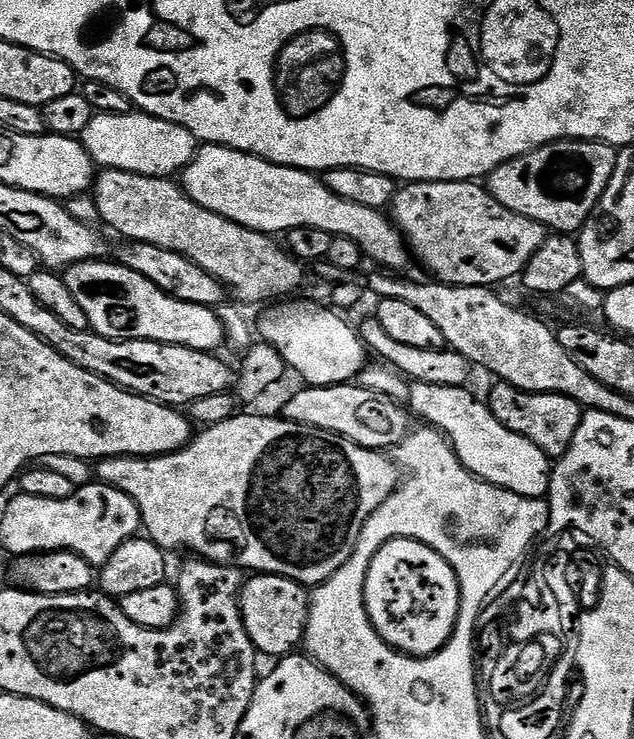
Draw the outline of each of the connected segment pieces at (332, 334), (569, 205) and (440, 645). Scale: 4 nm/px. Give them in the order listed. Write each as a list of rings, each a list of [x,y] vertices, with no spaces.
[[[292,298],[289,300],[284,300],[281,302],[273,303],[272,305],[269,305],[268,307],[265,307],[263,311],[264,313],[261,314],[258,324],[254,326],[255,331],[256,328],[258,330],[259,336],[257,336],[263,343],[270,344],[274,346],[276,350],[280,354],[282,354],[282,358],[284,360],[285,365],[292,369],[294,368],[297,372],[297,374],[304,380],[303,383],[306,383],[307,385],[310,385],[311,387],[320,387],[322,385],[336,385],[336,384],[344,384],[344,383],[351,383],[354,379],[357,379],[359,375],[363,372],[365,366],[367,365],[366,358],[368,359],[368,351],[367,348],[364,346],[363,340],[360,339],[359,333],[355,330],[355,327],[353,328],[340,316],[337,311],[334,311],[333,309],[330,309],[329,307],[325,308],[320,305],[316,304],[314,302],[310,302],[308,300],[296,300],[300,298]]]
[[[555,140],[553,144],[544,144],[489,172],[486,187],[494,199],[506,206],[506,210],[514,210],[514,214],[534,218],[534,222],[543,224],[553,233],[576,234],[592,217],[596,203],[602,198],[614,174],[617,155],[617,149],[613,145],[604,144],[601,140]]]
[[[398,534],[387,535],[383,542],[378,542],[374,545],[374,551],[369,556],[368,565],[369,569],[366,570],[365,581],[361,585],[359,593],[362,596],[363,604],[366,605],[366,614],[370,614],[368,623],[370,623],[370,626],[374,626],[382,645],[388,644],[388,652],[391,653],[391,657],[424,659],[425,657],[433,657],[434,654],[442,654],[443,651],[447,651],[447,645],[454,638],[454,630],[458,628],[458,618],[460,618],[460,611],[464,608],[464,603],[462,602],[462,584],[458,582],[457,576],[454,574],[454,568],[442,557],[442,554],[435,550],[429,541],[424,541],[419,537],[400,536]]]

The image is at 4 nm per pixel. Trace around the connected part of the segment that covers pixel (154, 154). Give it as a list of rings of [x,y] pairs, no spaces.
[[[139,110],[126,114],[96,112],[90,126],[78,137],[97,169],[113,168],[143,176],[175,177],[196,156],[198,141],[190,130],[174,122],[159,120]]]

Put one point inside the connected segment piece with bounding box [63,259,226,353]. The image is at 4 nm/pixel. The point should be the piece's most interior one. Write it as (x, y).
(120, 304)

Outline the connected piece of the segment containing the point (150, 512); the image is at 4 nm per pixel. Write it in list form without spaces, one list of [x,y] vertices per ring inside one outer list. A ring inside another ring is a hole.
[[[231,416],[226,422],[218,422],[218,426],[205,428],[188,445],[176,452],[167,452],[165,456],[109,456],[95,465],[94,472],[99,483],[108,484],[111,488],[122,490],[131,496],[140,511],[140,523],[147,539],[153,540],[159,548],[189,548],[199,559],[209,560],[215,564],[231,564],[234,568],[251,570],[256,574],[285,576],[297,580],[305,586],[315,586],[330,578],[347,560],[351,560],[352,551],[362,534],[362,526],[394,494],[402,483],[402,472],[391,455],[374,448],[363,448],[333,432],[318,430],[314,426],[306,426],[298,422],[290,422],[276,416]]]

